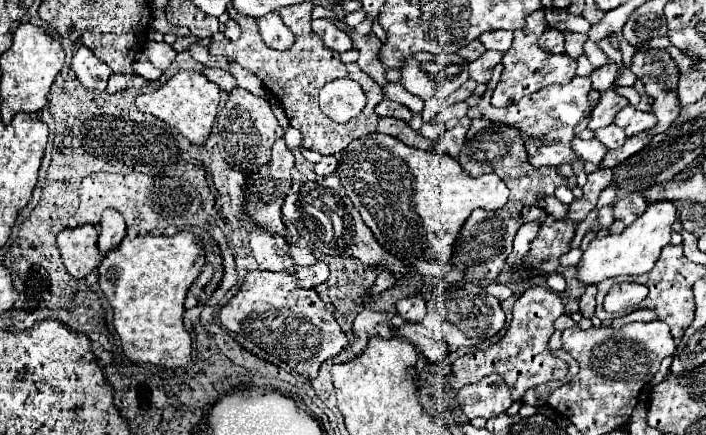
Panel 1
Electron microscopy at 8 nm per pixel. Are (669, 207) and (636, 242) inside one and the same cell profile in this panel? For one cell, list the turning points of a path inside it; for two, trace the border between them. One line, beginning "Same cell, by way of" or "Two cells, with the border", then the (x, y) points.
Same cell, by way of (652, 223)

